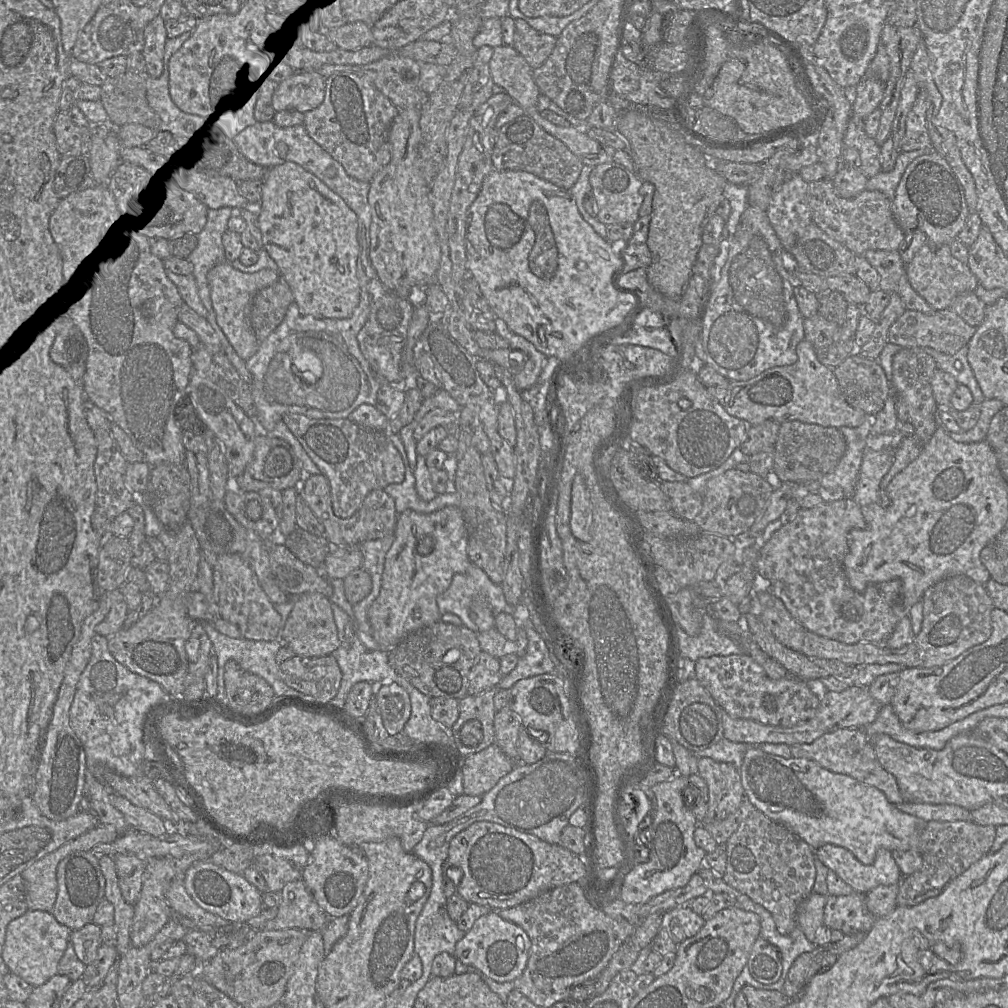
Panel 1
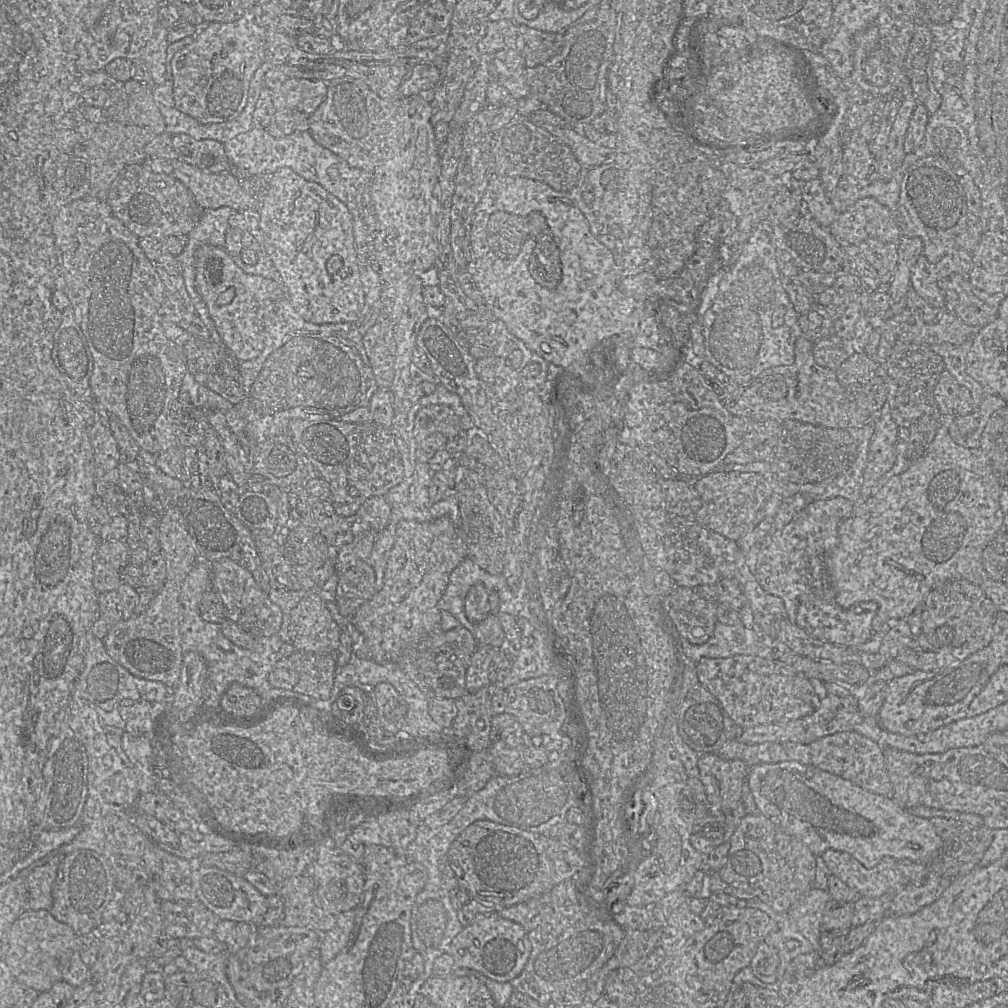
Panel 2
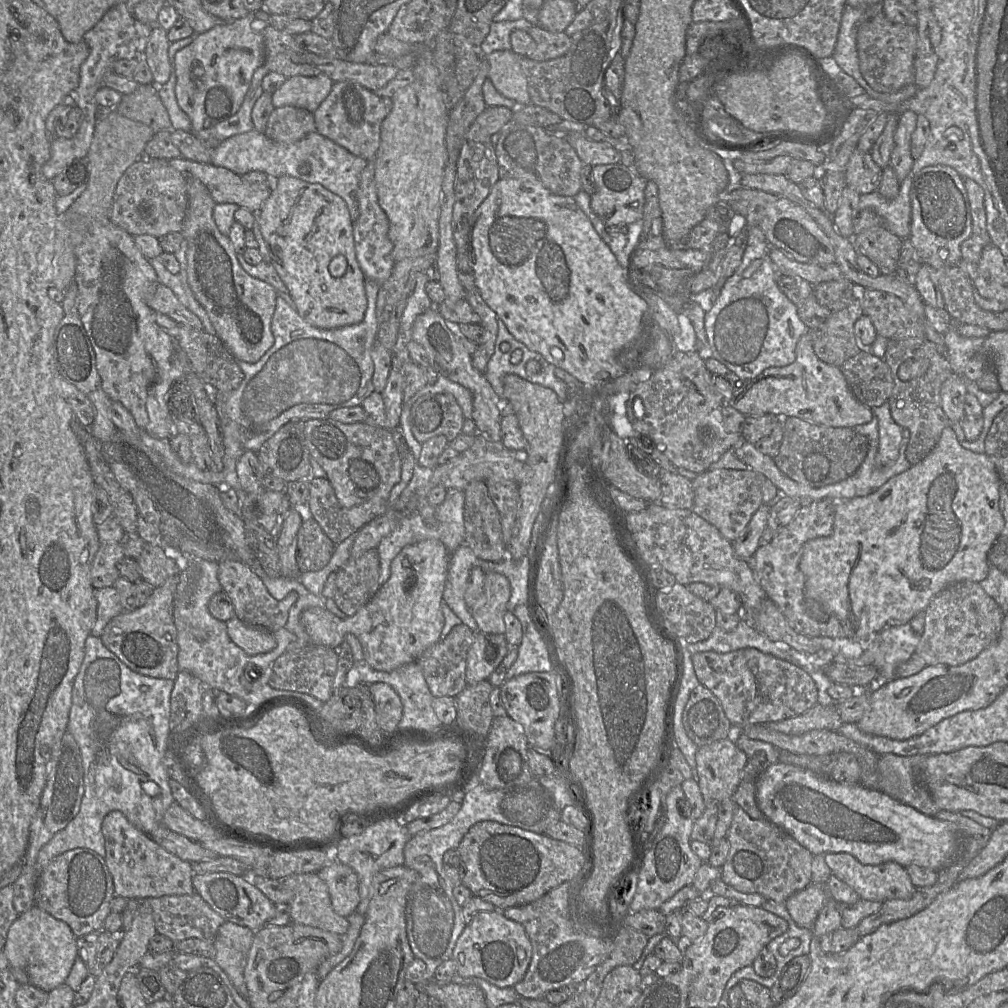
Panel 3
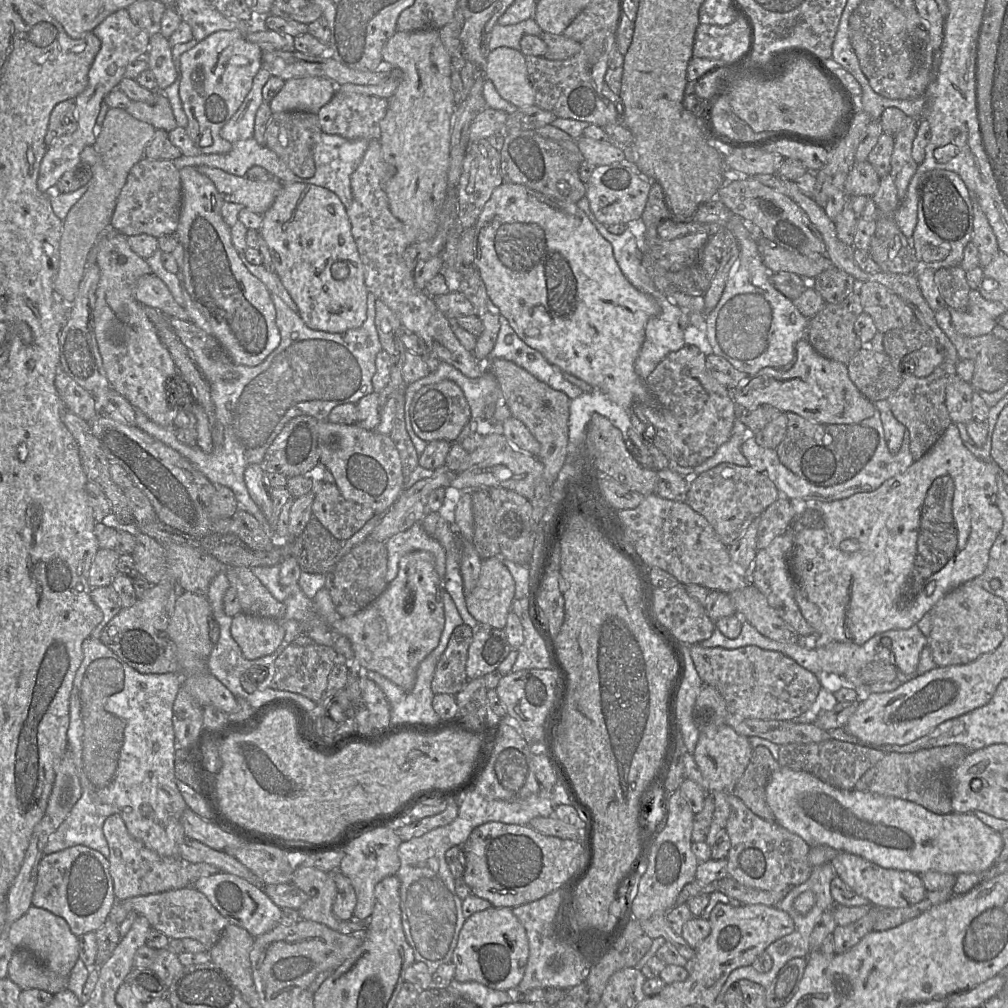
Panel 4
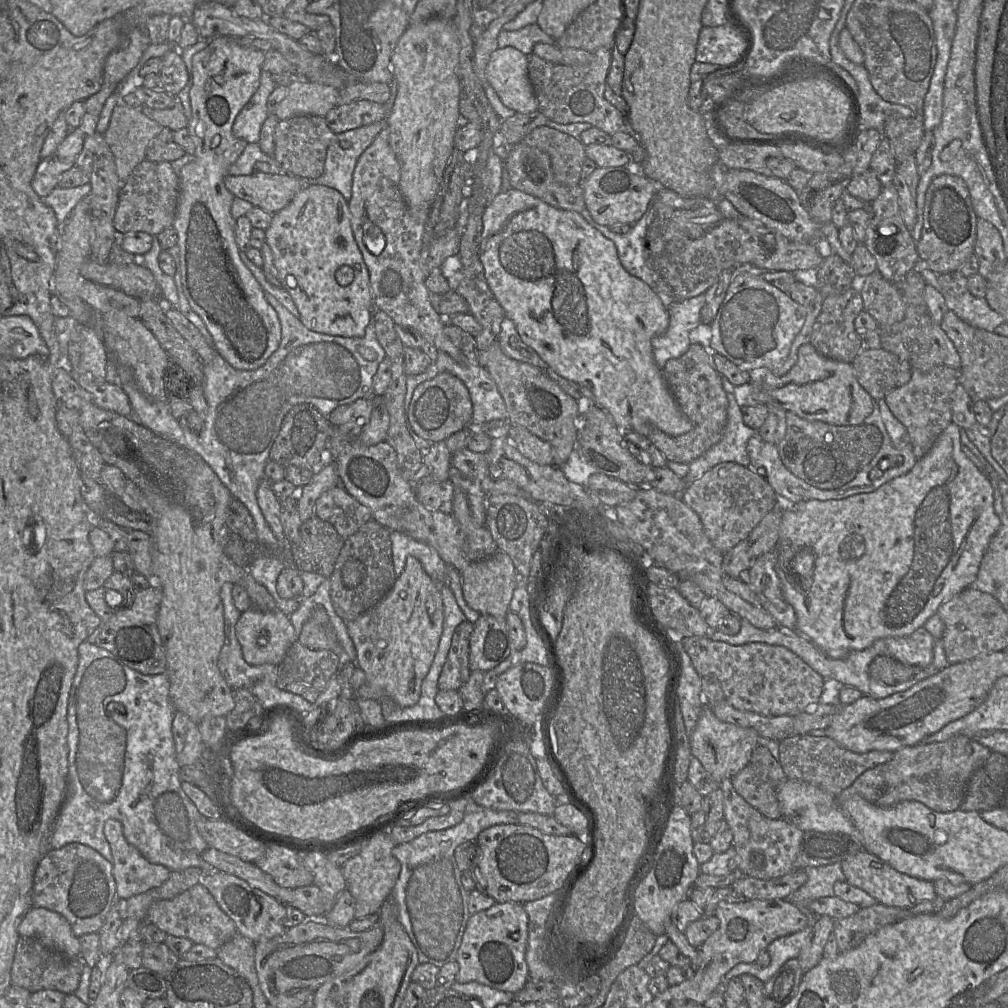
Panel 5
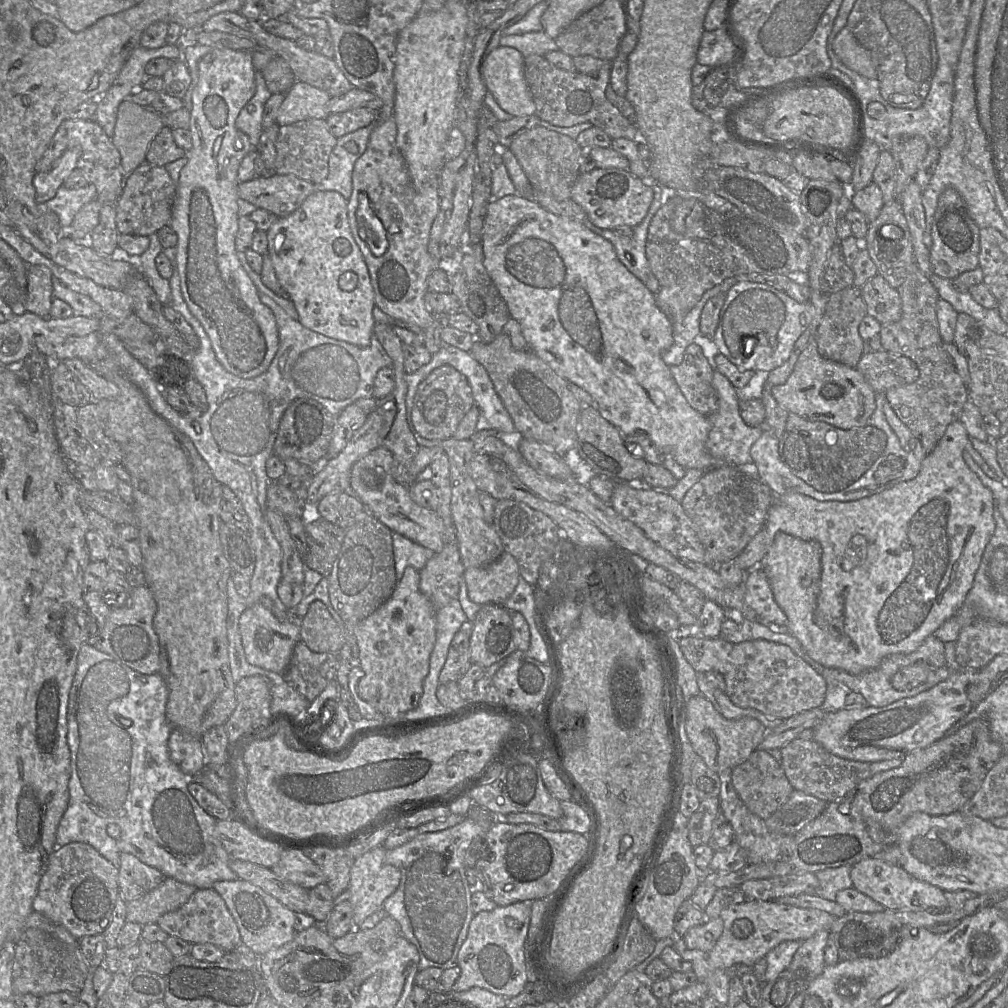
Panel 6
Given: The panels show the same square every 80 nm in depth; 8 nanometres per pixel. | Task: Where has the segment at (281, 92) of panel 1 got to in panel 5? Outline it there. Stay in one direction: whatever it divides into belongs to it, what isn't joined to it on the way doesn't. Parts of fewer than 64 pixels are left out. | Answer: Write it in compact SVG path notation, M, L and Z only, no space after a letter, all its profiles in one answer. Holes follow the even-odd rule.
M293 80L287 86L286 97L278 104L274 115L279 120L294 116L325 117L337 105L339 89L307 80Z

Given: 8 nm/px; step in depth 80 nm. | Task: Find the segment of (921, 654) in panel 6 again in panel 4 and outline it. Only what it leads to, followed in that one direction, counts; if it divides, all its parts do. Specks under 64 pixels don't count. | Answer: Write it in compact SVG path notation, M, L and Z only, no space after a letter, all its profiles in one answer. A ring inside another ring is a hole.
M915 625L908 629L888 630L876 636L884 638L881 659L884 663L894 664L897 680L900 674L913 674L919 663L922 650L927 646L927 637Z

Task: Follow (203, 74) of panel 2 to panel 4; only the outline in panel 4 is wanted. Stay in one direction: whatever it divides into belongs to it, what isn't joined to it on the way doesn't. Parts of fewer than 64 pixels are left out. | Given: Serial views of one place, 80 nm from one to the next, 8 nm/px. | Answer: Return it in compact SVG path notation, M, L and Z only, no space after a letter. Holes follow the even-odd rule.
M239 30L214 32L181 55L179 96L188 118L186 131L201 154L226 154L232 149L233 144L220 136L220 130L237 112L251 91L254 78L262 68L262 55L262 49L246 40Z

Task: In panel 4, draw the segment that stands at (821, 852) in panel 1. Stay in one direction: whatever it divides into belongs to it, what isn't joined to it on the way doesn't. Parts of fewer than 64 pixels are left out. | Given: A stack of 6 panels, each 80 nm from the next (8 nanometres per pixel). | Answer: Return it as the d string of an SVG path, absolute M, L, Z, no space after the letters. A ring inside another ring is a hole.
M839 852L830 863L837 876L856 894L868 899L874 907L909 907L922 901L927 893L919 875L910 871L886 869L849 852Z

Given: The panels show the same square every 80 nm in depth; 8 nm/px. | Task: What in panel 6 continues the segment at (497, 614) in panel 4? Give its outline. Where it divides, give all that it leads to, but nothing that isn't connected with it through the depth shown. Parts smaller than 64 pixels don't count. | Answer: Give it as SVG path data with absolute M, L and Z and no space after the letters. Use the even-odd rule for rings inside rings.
M503 552L493 563L467 568L463 574L469 599L481 605L504 605L516 588L519 577L518 563L507 552Z

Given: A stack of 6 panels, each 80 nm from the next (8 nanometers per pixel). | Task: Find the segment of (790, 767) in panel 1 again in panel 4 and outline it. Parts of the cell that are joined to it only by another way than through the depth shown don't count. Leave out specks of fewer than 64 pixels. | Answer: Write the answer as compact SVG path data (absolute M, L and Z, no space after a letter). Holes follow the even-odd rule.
M785 767L772 773L766 785L766 802L775 821L800 836L810 847L827 845L839 852L861 856L886 869L910 871L917 875L927 871L953 876L979 874L996 863L1003 849L1000 832L985 825L973 813L938 815L911 801L856 789L838 789L808 772Z

